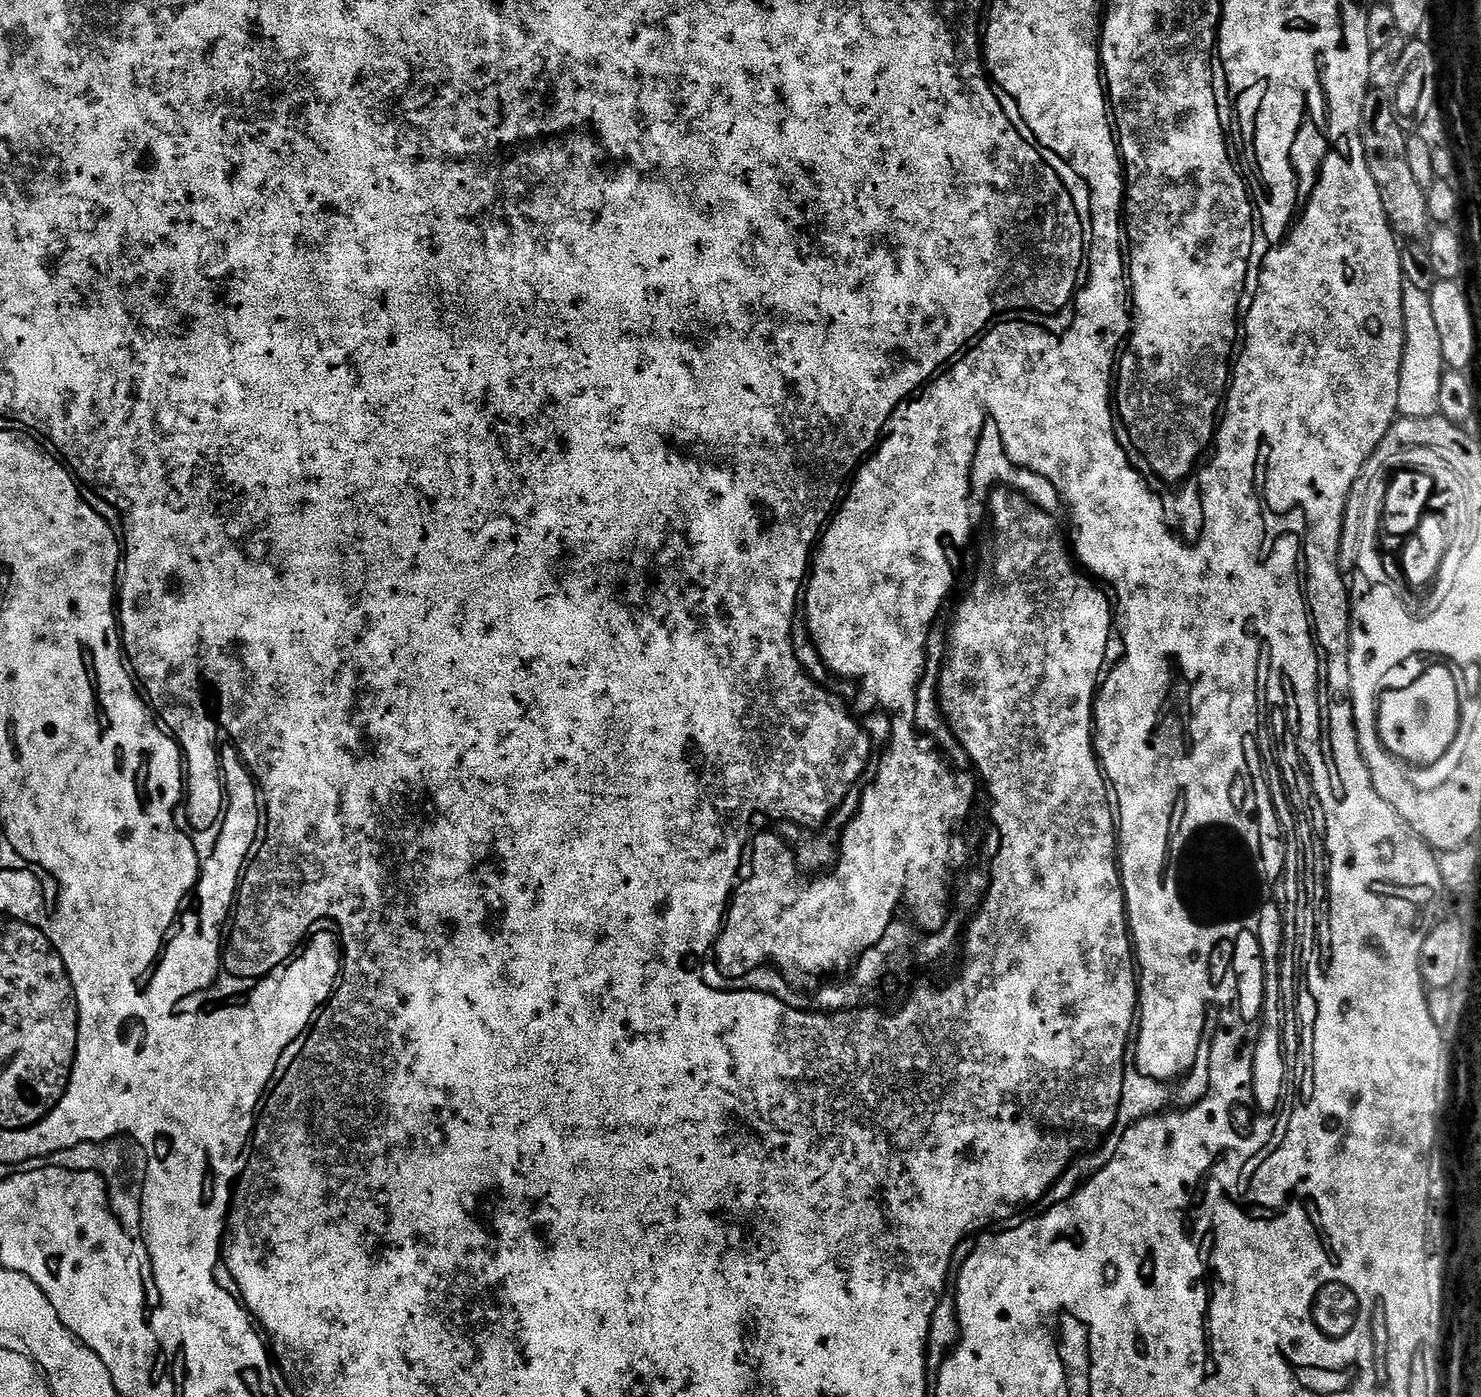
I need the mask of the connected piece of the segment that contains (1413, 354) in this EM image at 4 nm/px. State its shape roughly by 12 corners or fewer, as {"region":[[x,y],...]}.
{"region":[[1405,283],[1398,412],[1440,411],[1446,367],[1429,293]]}

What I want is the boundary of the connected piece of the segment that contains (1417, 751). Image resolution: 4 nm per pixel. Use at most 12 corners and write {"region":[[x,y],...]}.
{"region":[[1433,663],[1378,699],[1381,744],[1411,766],[1442,755],[1454,672]]}

